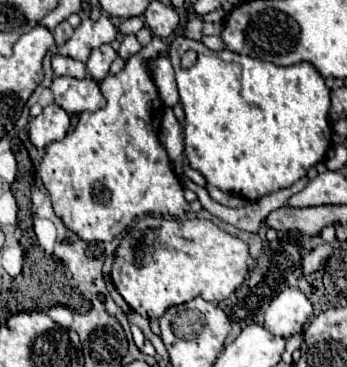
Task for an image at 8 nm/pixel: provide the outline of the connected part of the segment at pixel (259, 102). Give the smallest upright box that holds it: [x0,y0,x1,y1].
[168,35,330,199]

